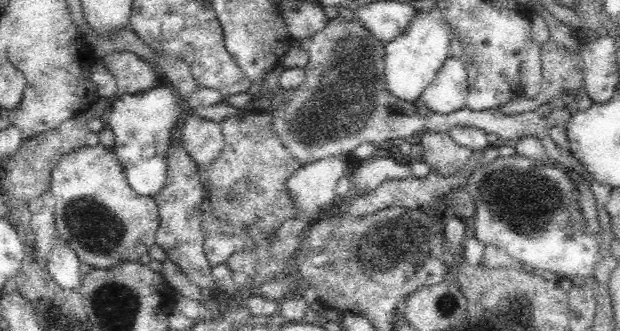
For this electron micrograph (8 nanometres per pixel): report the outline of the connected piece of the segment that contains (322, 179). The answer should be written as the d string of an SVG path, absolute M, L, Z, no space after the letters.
M330 157L323 158L316 162L308 162L308 164L300 165L294 174L287 180L287 189L292 202L310 217L316 217L320 212L320 208L334 204L337 200L335 188L337 182L348 175L348 171L352 174L352 166L347 163L346 158Z

